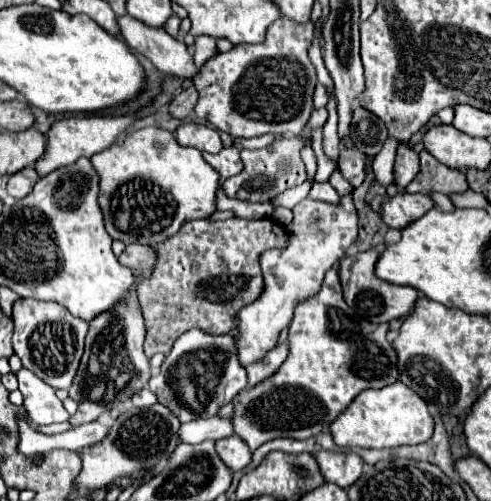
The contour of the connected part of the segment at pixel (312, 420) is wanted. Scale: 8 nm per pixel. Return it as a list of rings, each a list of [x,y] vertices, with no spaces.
[[[333,266],[325,274],[321,292],[295,308],[295,316],[289,326],[289,356],[283,362],[283,366],[269,380],[263,380],[259,386],[243,390],[239,392],[239,396],[235,396],[233,400],[235,434],[241,436],[251,450],[283,436],[295,440],[307,440],[323,432],[341,412],[345,412],[345,408],[353,402],[353,398],[359,392],[367,388],[383,388],[389,386],[391,382],[397,382],[399,380],[397,356],[393,344],[387,340],[387,330],[389,330],[387,324],[371,324],[369,320],[363,320],[347,306],[347,302],[343,300],[337,266]]]

